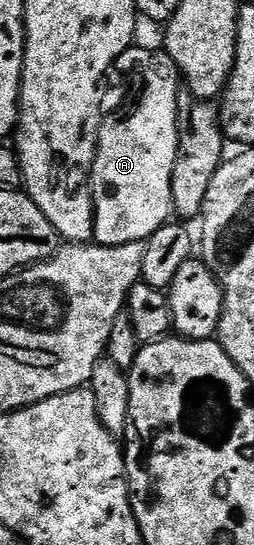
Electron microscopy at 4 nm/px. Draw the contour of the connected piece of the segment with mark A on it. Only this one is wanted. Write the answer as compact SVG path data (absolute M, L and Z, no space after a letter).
M132 46L120 61L121 67L134 68L134 85L130 88L130 101L122 104L110 117L103 119L98 126L98 149L94 155L94 169L90 171L90 194L94 197L94 240L97 243L115 248L128 242L145 242L156 230L160 230L171 219L174 203L172 202L172 166L176 166L176 150L178 149L178 93L180 77L176 62L164 50L158 52L154 48L138 48Z

